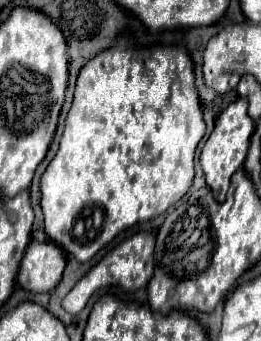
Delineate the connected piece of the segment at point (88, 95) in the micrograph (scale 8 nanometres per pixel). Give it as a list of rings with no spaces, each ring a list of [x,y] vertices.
[[[119,34],[113,42],[113,46],[109,46],[107,50],[99,52],[95,58],[91,58],[83,70],[79,72],[77,78],[77,86],[75,86],[75,98],[71,104],[71,110],[67,114],[67,122],[65,122],[65,132],[59,144],[59,150],[55,154],[55,158],[49,162],[45,174],[41,176],[41,208],[43,208],[43,216],[45,216],[45,232],[49,236],[49,240],[57,242],[67,254],[71,254],[75,260],[79,262],[87,262],[91,260],[107,242],[111,242],[121,230],[139,224],[139,222],[147,222],[159,214],[163,214],[167,208],[171,208],[191,186],[193,182],[193,156],[195,156],[195,148],[201,142],[205,134],[205,120],[203,120],[203,112],[201,112],[201,100],[199,94],[195,94],[195,74],[193,74],[193,62],[189,58],[189,54],[185,50],[145,50],[139,48],[129,34]]]

